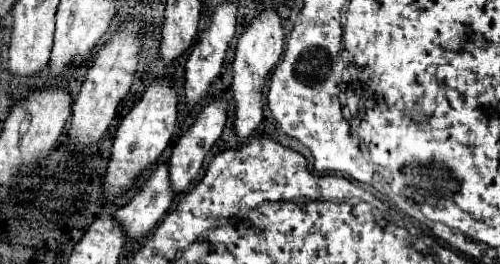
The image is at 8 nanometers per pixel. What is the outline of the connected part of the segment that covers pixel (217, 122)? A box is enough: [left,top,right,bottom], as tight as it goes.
[168,98,226,194]

